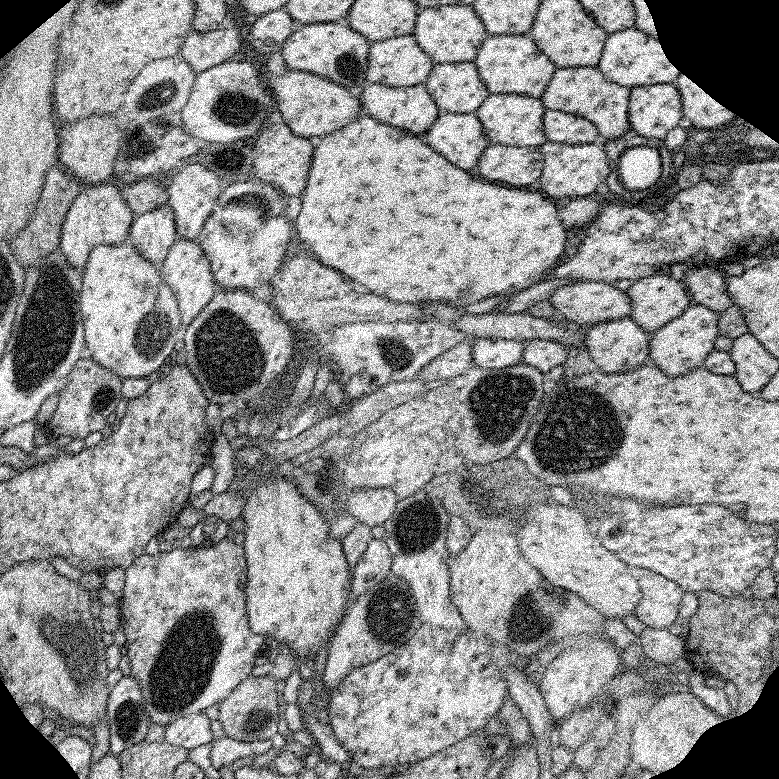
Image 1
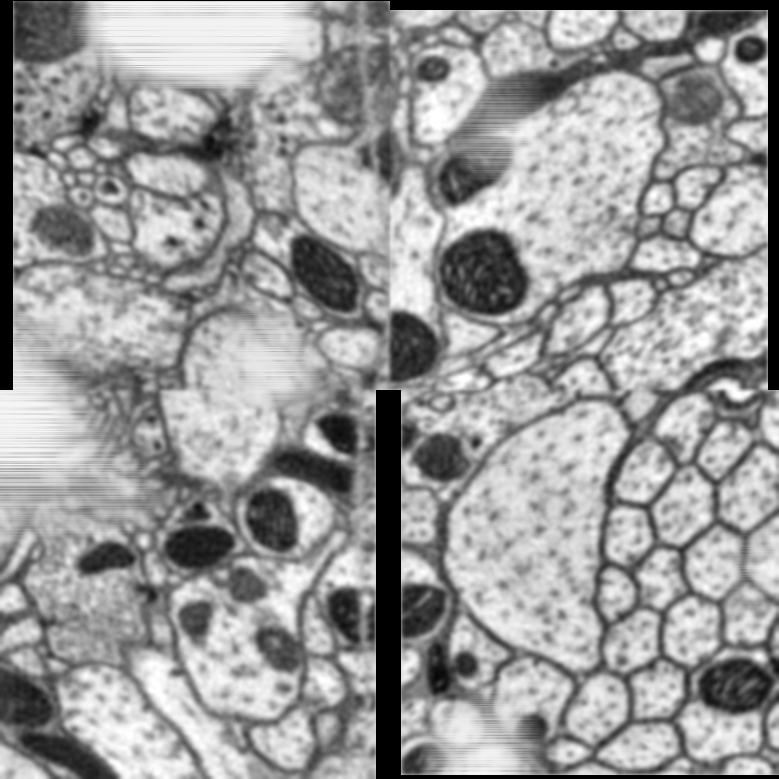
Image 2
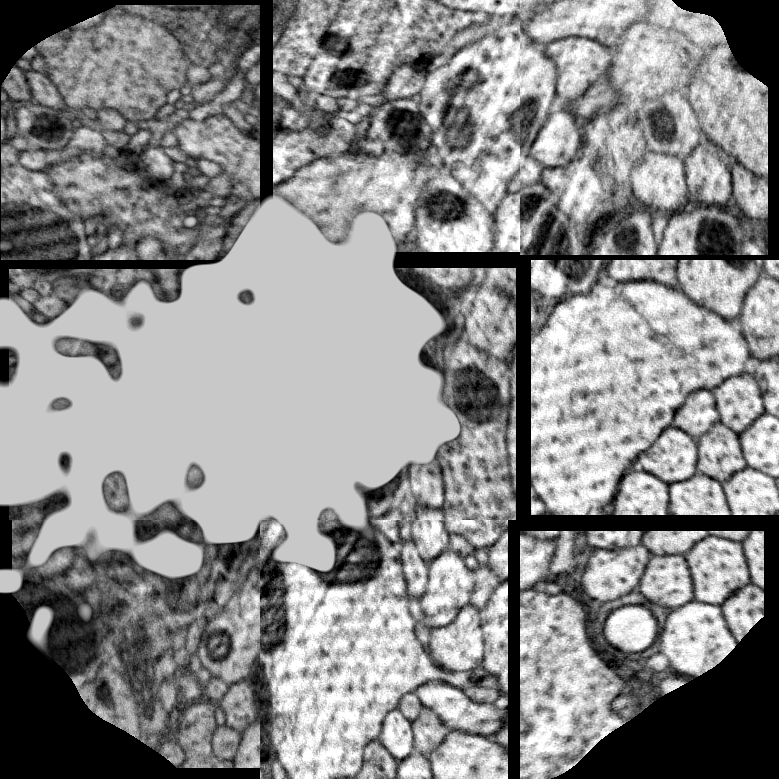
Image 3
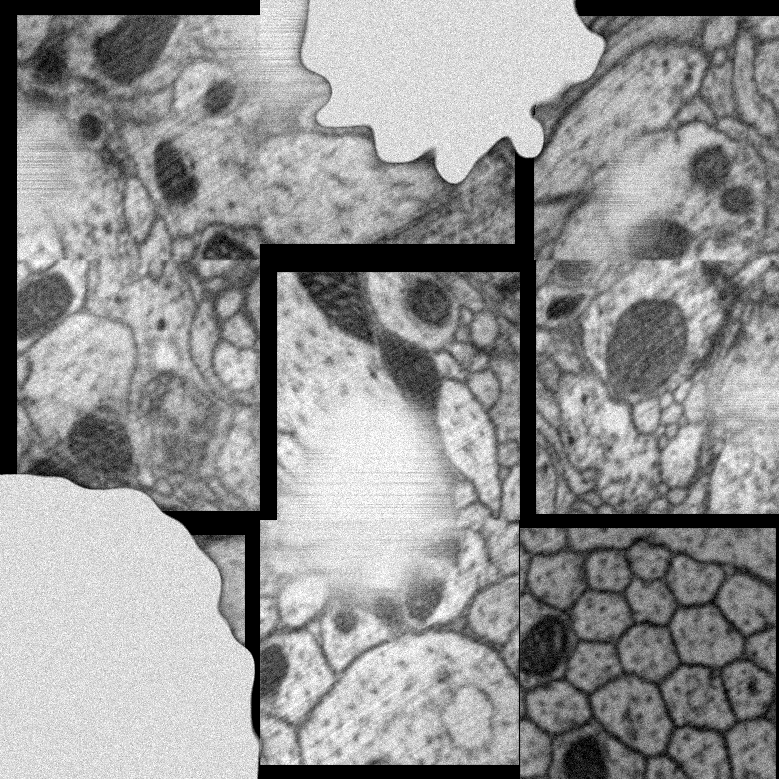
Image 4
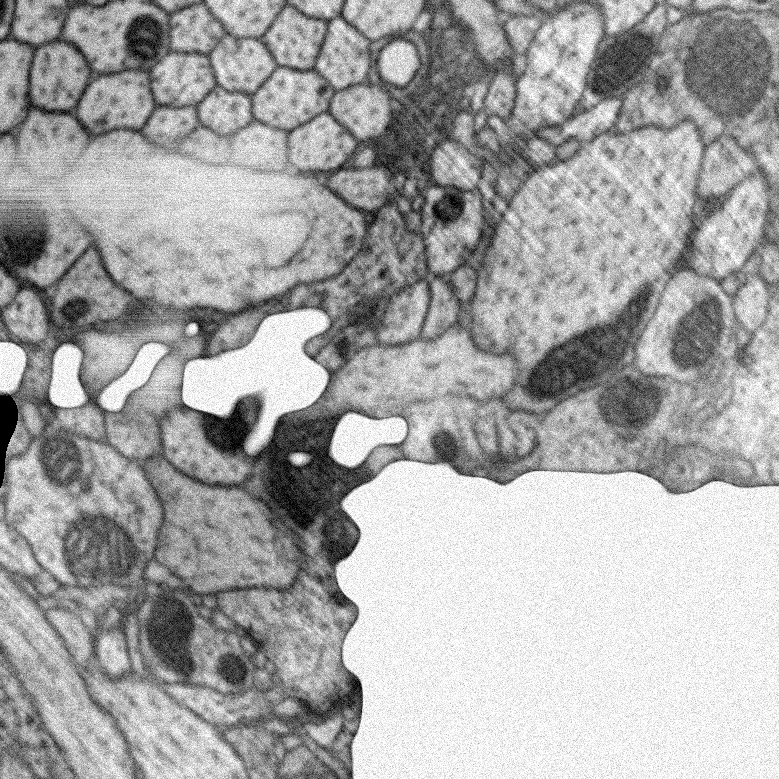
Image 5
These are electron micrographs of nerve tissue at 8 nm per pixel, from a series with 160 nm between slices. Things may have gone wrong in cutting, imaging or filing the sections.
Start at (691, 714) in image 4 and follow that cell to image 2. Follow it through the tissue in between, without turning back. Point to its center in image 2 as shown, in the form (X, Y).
(754, 489)

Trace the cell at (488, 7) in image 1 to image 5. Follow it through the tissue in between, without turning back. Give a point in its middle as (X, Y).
(194, 30)

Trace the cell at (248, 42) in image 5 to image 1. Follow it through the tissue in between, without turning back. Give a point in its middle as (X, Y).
(514, 63)

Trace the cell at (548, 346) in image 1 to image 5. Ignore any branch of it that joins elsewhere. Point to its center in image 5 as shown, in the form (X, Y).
(443, 304)

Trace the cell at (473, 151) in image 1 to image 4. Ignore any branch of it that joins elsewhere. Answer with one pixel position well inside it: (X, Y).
(692, 582)

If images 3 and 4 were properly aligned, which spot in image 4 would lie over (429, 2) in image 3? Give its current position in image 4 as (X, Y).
(717, 74)

